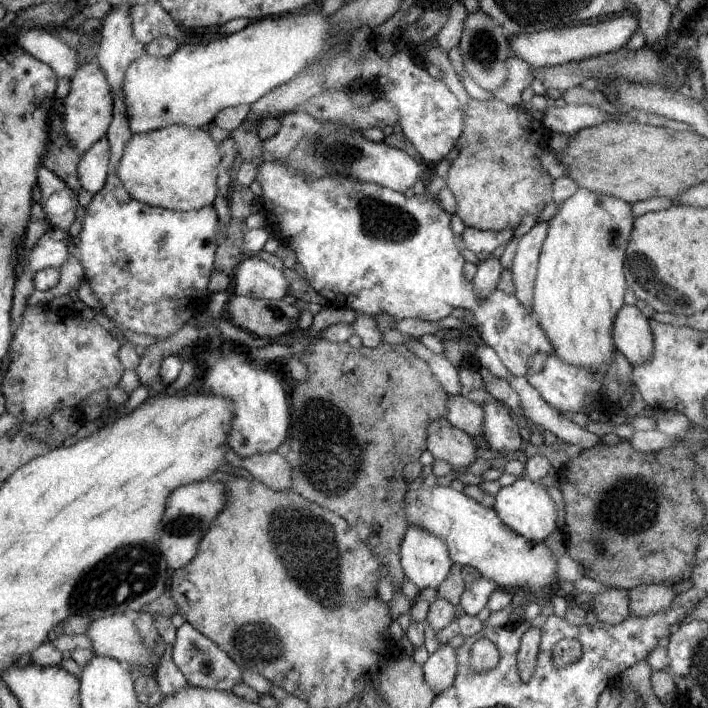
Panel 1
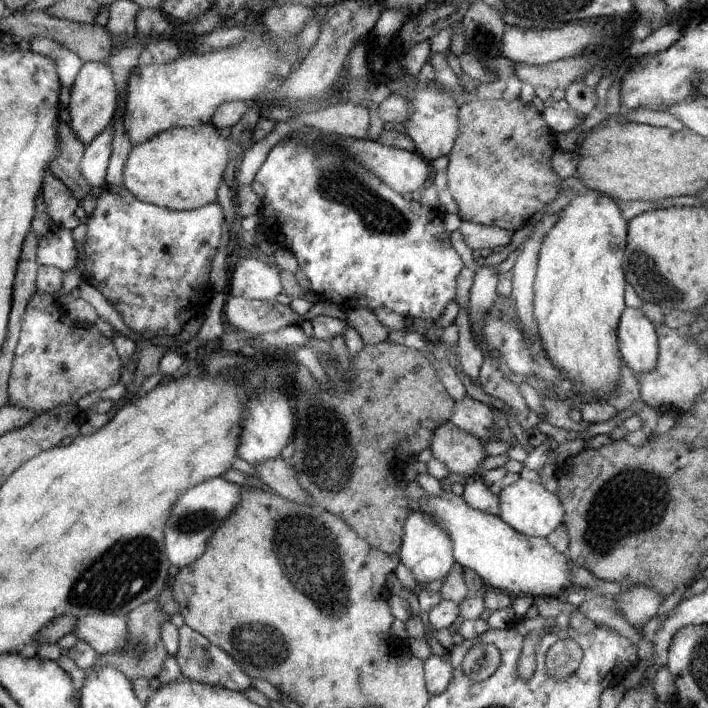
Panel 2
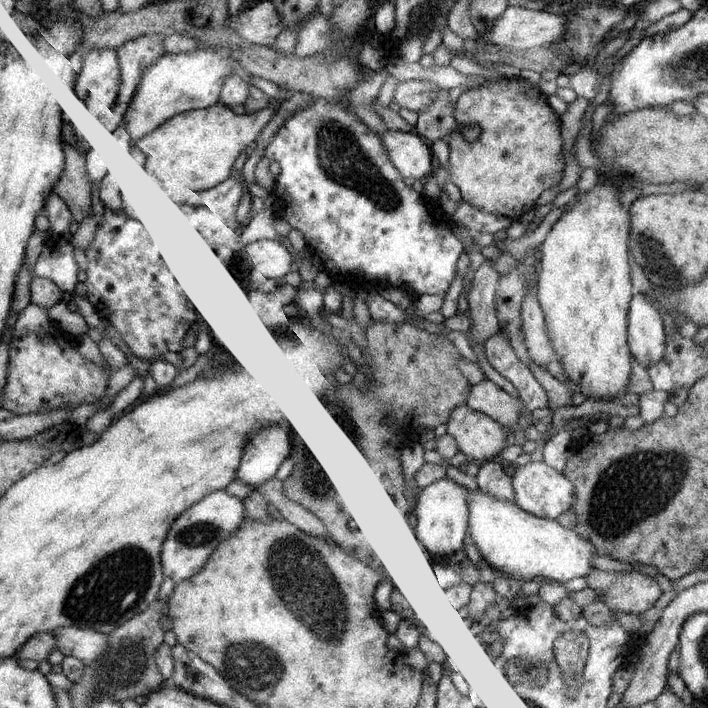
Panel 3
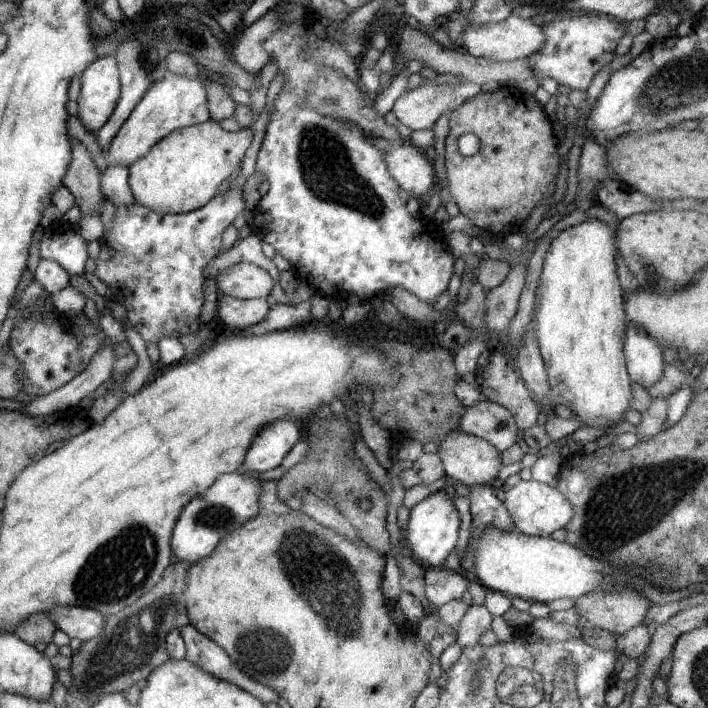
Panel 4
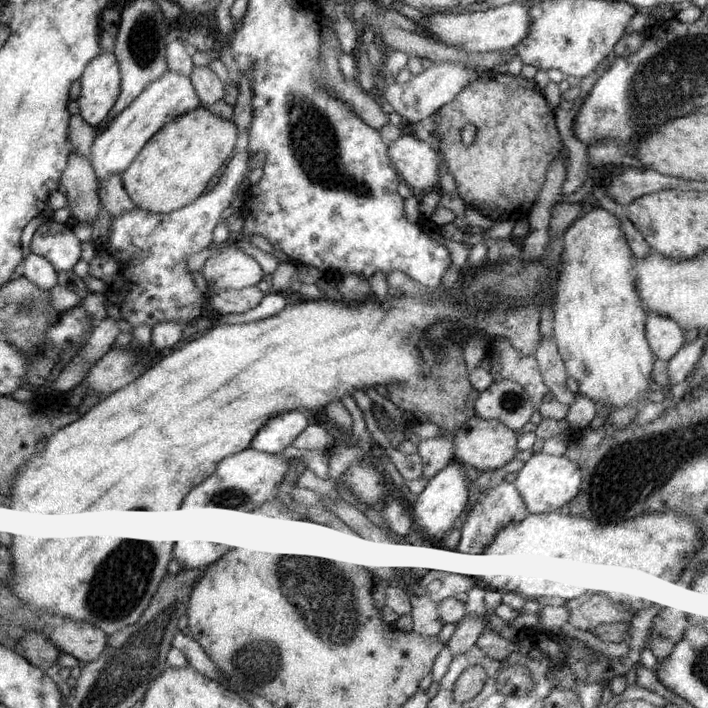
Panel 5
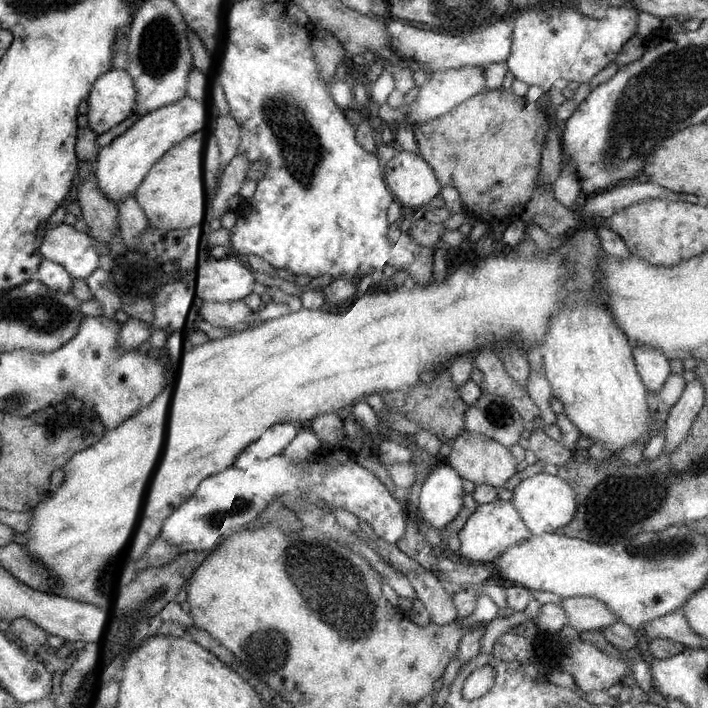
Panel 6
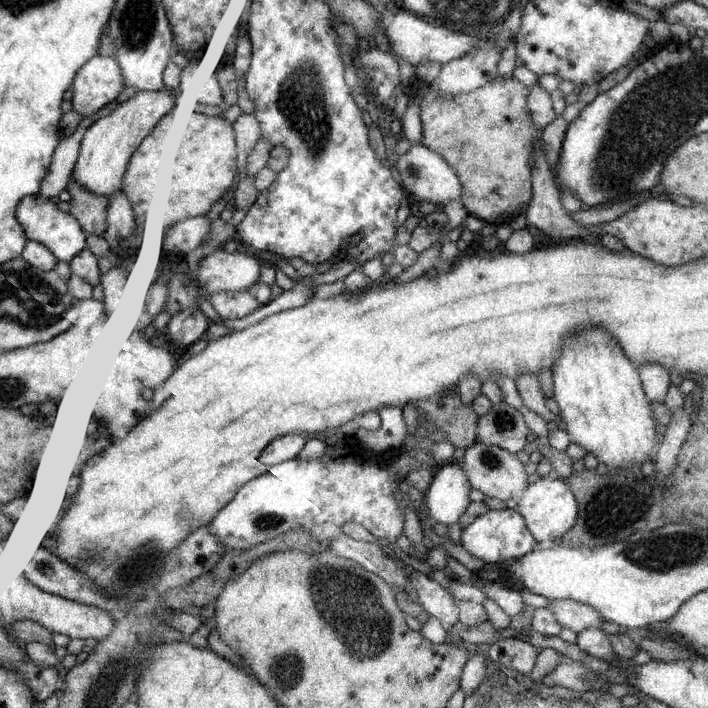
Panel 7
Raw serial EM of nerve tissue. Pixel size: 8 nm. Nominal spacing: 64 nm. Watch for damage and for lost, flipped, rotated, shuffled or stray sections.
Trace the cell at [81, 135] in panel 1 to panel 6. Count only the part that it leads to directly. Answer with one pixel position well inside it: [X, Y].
[112, 102]

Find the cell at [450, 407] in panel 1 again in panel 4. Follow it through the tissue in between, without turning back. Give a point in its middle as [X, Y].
[491, 421]

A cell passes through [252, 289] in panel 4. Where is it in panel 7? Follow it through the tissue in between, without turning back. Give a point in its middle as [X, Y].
[220, 272]

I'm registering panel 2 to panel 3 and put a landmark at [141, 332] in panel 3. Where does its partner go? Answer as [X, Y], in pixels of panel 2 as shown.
[149, 315]

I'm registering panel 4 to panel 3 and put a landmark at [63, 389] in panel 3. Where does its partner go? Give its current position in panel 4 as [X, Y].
[69, 373]

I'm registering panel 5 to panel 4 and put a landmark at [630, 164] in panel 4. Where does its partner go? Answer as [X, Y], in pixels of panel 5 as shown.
[639, 146]

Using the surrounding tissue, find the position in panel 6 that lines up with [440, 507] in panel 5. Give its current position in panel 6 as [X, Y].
[434, 514]

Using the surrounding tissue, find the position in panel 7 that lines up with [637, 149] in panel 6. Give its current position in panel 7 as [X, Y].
[641, 157]

